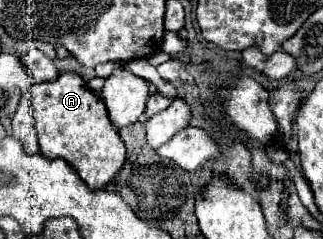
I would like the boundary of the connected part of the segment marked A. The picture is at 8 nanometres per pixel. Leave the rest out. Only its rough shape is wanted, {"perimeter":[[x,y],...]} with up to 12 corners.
{"perimeter":[[74,71],[34,83],[42,155],[90,189],[126,161],[102,99]]}

